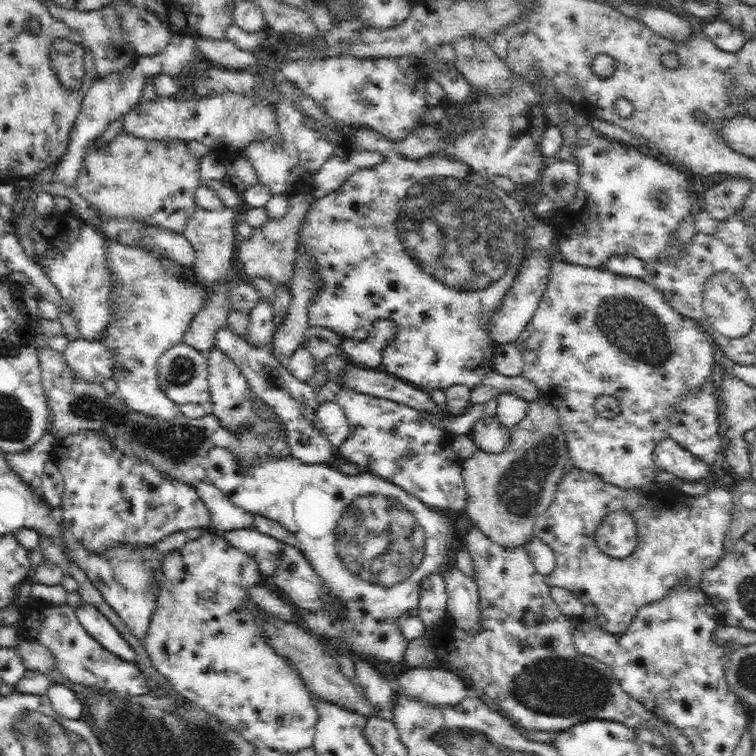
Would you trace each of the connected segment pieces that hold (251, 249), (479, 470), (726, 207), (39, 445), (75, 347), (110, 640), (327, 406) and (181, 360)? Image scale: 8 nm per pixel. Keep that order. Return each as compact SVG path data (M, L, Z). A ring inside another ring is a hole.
M312 194L294 196L290 202L289 212L282 219L268 219L260 228L253 228L253 234L248 240L241 239L236 249L236 263L246 278L262 277L270 280L274 286L282 285L289 288L294 274L296 250L300 239L300 227L315 202Z
M540 398L529 401L526 416L511 429L511 440L508 448L500 454L488 454L477 448L474 456L462 461L462 479L466 485L468 502L465 513L486 537L500 546L511 549L523 547L535 536L534 524L541 511L545 511L554 500L558 483L565 475L566 462L570 459L566 435L558 425L560 417L551 401Z
M734 176L712 186L706 190L700 201L703 208L717 223L729 219L737 210L745 206L746 198L749 198L753 183L748 179L736 180Z
M46 432L31 449L22 452L4 453L6 463L11 465L12 470L18 476L21 476L26 486L33 492L40 493L40 485L42 484L42 472L46 462L52 460L52 452L56 437Z
M71 339L63 356L74 375L90 383L101 383L114 372L114 351L99 339Z
M83 601L82 605L74 608L78 620L90 636L94 637L106 650L126 662L138 665L136 650L122 638L120 632L92 604Z
M321 400L314 417L316 417L316 429L324 433L334 451L340 449L346 438L350 438L350 421L338 401Z
M184 341L172 346L158 360L158 383L168 398L179 405L204 404L211 400L208 382L208 354L200 352Z

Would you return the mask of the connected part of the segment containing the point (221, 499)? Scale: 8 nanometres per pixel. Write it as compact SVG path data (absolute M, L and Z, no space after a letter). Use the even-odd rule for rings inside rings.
M202 480L194 488L210 511L212 528L225 531L254 527L254 514L234 506L234 503L221 490L218 490L214 483Z

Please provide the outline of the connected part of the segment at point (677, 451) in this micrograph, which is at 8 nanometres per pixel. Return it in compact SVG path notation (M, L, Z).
M670 437L658 442L653 456L658 469L672 472L678 477L678 482L700 480L711 474L711 466L700 458L694 457L694 454Z

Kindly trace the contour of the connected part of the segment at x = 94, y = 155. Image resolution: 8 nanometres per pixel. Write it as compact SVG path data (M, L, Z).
M124 132L106 146L86 154L76 190L103 218L126 218L183 233L198 209L195 193L200 185L199 158L186 147L186 142L148 140Z

